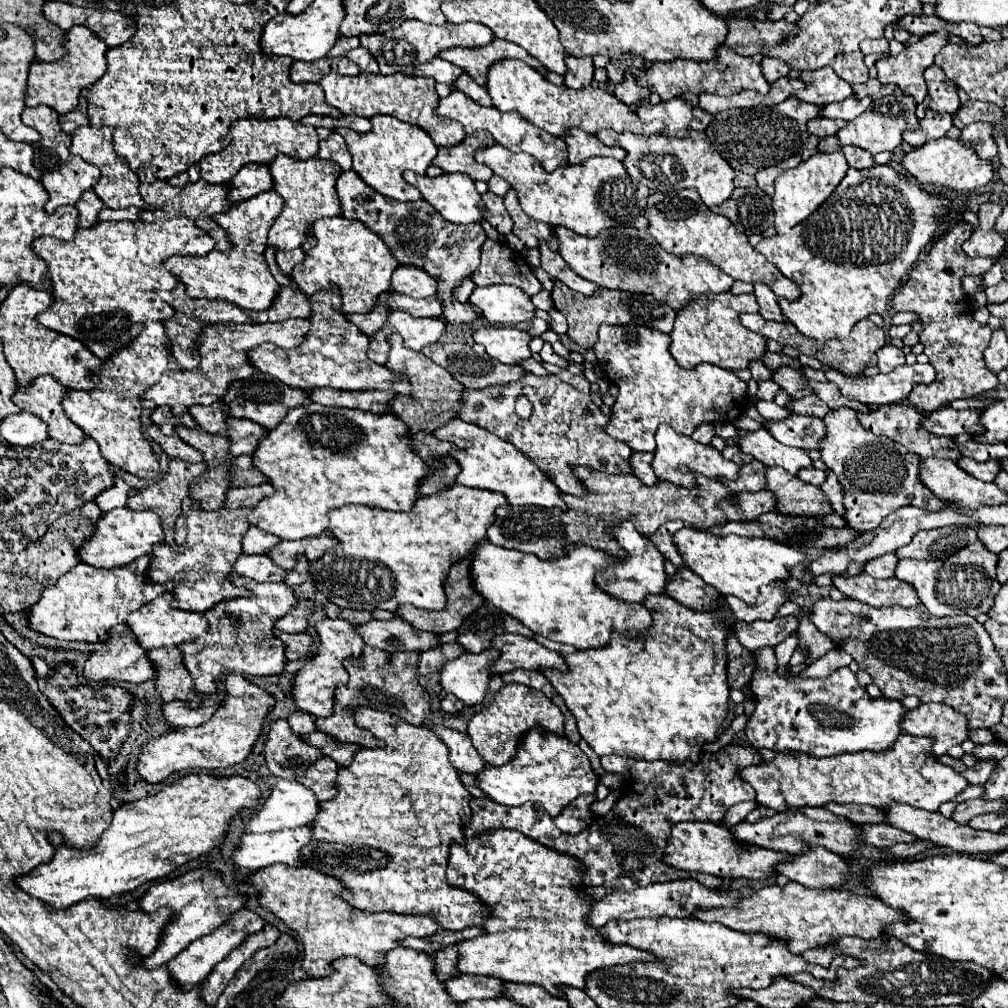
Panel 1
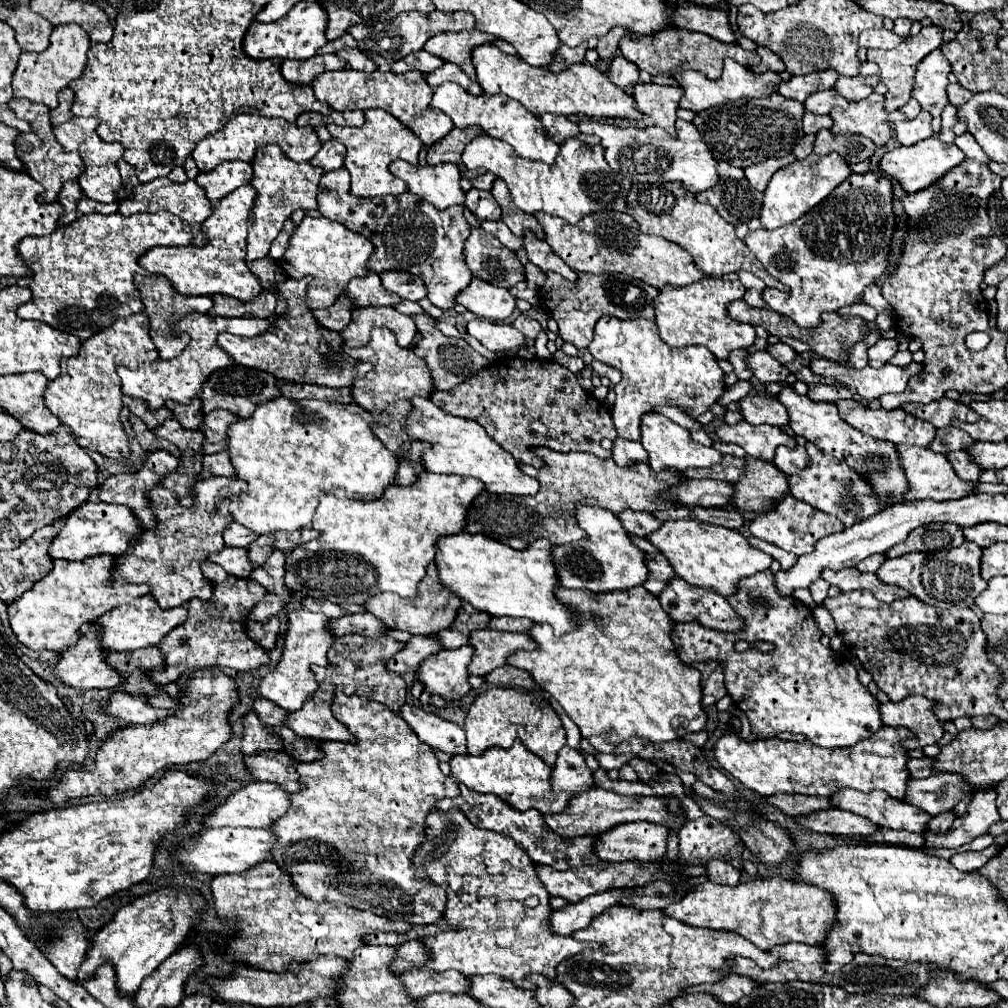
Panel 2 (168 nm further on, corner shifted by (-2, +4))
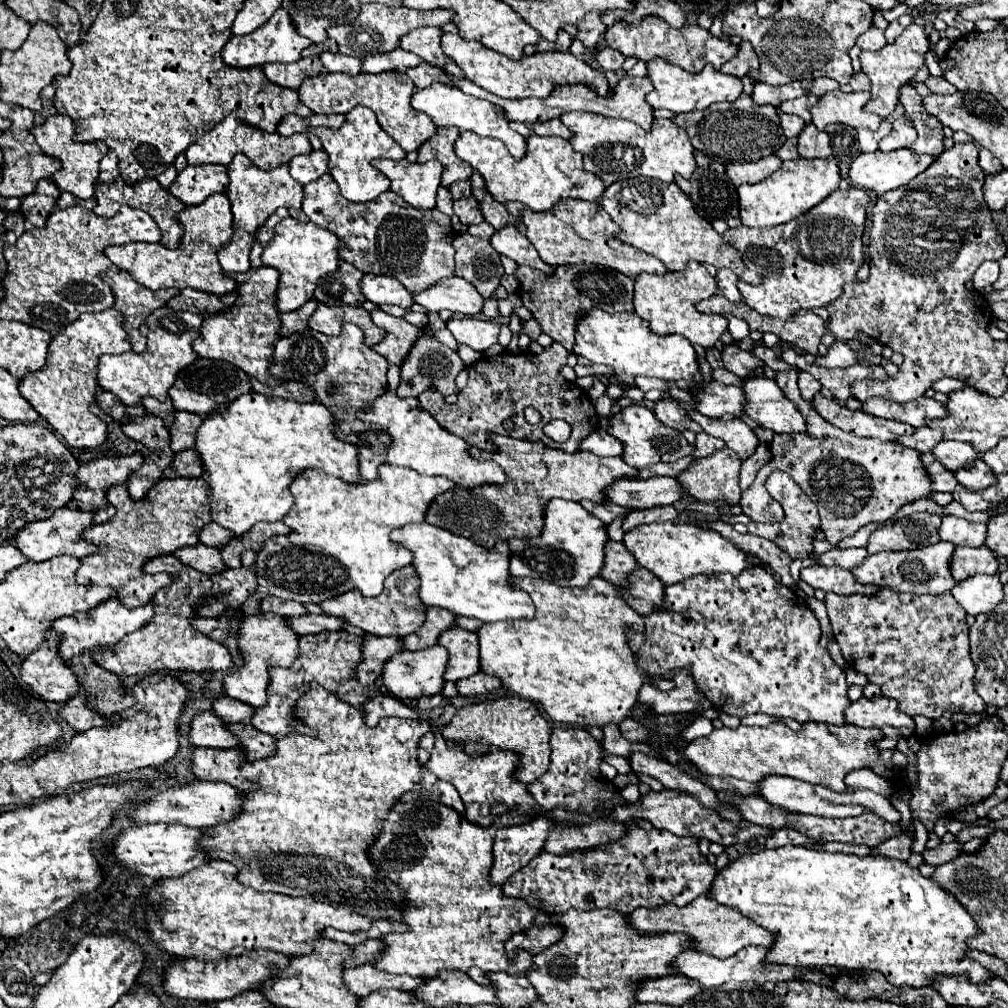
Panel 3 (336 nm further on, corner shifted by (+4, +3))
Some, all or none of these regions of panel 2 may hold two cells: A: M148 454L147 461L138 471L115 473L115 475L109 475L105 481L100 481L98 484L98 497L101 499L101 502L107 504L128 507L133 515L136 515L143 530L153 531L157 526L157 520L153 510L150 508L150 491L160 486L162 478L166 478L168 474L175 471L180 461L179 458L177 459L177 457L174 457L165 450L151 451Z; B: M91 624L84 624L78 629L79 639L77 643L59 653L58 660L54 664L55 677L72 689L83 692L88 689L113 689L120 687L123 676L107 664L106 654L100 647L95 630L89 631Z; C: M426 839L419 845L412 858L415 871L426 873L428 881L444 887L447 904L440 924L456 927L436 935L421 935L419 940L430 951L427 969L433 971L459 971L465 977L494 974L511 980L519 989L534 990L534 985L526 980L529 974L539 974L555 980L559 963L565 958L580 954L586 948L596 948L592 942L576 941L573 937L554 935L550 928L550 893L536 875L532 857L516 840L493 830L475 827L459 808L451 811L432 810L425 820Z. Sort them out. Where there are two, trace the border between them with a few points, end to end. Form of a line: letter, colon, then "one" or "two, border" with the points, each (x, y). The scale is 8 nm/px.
A: one
B: one
C: one

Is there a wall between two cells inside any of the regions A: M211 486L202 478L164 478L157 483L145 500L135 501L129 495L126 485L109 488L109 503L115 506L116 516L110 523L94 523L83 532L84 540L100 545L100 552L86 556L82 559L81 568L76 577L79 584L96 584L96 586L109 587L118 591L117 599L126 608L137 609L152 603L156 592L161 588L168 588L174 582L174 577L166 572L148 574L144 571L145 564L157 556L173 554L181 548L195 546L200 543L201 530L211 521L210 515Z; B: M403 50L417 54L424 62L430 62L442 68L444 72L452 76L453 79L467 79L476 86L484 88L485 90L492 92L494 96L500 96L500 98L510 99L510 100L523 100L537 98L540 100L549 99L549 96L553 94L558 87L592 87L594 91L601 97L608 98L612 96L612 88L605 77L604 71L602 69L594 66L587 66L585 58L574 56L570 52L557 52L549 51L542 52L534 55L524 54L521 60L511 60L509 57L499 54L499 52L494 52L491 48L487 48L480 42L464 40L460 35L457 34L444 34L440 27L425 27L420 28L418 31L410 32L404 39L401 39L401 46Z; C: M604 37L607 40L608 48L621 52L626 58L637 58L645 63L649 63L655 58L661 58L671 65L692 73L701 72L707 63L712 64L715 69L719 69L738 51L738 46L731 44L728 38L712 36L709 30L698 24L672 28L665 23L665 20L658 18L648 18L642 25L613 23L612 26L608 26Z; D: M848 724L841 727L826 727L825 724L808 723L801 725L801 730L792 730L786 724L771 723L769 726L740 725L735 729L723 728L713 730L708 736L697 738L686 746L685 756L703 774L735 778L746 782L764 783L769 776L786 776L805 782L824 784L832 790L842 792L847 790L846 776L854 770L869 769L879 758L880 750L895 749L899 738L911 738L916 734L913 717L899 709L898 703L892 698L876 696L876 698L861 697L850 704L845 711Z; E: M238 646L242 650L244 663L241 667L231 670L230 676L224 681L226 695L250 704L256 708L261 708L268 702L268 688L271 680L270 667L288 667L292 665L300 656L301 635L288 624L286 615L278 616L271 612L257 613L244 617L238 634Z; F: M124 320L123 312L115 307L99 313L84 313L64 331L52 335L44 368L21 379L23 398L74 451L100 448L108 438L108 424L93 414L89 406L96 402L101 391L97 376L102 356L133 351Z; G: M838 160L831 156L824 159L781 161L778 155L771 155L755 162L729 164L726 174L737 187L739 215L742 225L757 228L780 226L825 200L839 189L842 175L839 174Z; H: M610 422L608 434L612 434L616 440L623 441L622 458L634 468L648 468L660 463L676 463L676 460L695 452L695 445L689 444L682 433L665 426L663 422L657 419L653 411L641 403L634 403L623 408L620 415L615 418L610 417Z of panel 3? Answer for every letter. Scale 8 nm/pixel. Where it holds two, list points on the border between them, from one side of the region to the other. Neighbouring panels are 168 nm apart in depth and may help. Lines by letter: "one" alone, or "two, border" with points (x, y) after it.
A: one
B: two, border (444, 34), (440, 38), (442, 51), (456, 63), (466, 78)
C: one
D: two, border (848, 723), (877, 727), (883, 733), (883, 737), (878, 743), (880, 749)
E: one
F: one
G: two, border (782, 161), (770, 175), (760, 182), (743, 184), (737, 187)
H: one

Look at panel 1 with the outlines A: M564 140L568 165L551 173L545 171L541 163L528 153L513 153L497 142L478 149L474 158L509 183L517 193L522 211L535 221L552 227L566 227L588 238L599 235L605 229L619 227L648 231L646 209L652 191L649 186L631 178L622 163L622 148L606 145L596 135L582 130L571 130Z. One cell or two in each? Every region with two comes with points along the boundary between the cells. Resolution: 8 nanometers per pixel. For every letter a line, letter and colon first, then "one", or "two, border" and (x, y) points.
A: two, border (621, 161), (612, 156), (598, 155), (589, 157), (580, 163), (568, 164)

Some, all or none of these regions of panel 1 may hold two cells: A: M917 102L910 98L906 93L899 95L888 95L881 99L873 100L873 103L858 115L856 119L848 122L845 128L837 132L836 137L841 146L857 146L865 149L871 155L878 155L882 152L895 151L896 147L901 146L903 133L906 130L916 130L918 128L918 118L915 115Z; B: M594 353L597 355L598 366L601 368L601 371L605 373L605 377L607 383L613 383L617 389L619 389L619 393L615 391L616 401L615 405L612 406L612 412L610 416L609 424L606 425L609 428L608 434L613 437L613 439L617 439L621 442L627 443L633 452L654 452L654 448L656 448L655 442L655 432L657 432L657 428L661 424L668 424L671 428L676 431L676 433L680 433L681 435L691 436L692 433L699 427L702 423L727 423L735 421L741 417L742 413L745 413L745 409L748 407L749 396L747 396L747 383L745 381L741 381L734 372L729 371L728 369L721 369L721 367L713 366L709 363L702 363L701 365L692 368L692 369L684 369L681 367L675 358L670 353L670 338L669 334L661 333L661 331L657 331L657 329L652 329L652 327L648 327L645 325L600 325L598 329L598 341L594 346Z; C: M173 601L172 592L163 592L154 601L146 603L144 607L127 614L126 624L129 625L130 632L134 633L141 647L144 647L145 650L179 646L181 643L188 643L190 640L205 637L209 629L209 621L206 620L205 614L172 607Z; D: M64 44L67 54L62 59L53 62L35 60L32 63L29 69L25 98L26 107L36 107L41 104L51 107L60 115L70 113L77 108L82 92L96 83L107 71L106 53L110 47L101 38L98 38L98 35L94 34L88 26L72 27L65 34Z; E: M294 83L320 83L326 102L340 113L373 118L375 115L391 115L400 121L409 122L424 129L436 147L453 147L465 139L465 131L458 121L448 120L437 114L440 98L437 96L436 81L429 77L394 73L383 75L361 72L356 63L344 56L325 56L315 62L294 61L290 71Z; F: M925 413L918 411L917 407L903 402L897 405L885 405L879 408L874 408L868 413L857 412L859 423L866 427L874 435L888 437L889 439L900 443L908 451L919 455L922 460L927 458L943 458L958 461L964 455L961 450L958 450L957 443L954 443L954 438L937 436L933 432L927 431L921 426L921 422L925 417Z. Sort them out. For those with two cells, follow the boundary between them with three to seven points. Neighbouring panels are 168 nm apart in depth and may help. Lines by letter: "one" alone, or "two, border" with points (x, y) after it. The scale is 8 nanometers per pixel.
A: one
B: one
C: one
D: one
E: two, border (360, 72), (354, 75), (329, 72), (320, 82)
F: one

